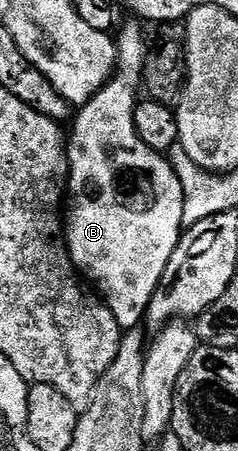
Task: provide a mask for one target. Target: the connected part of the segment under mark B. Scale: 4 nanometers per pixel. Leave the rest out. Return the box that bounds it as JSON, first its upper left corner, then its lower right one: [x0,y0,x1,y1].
[66,26,184,332]

